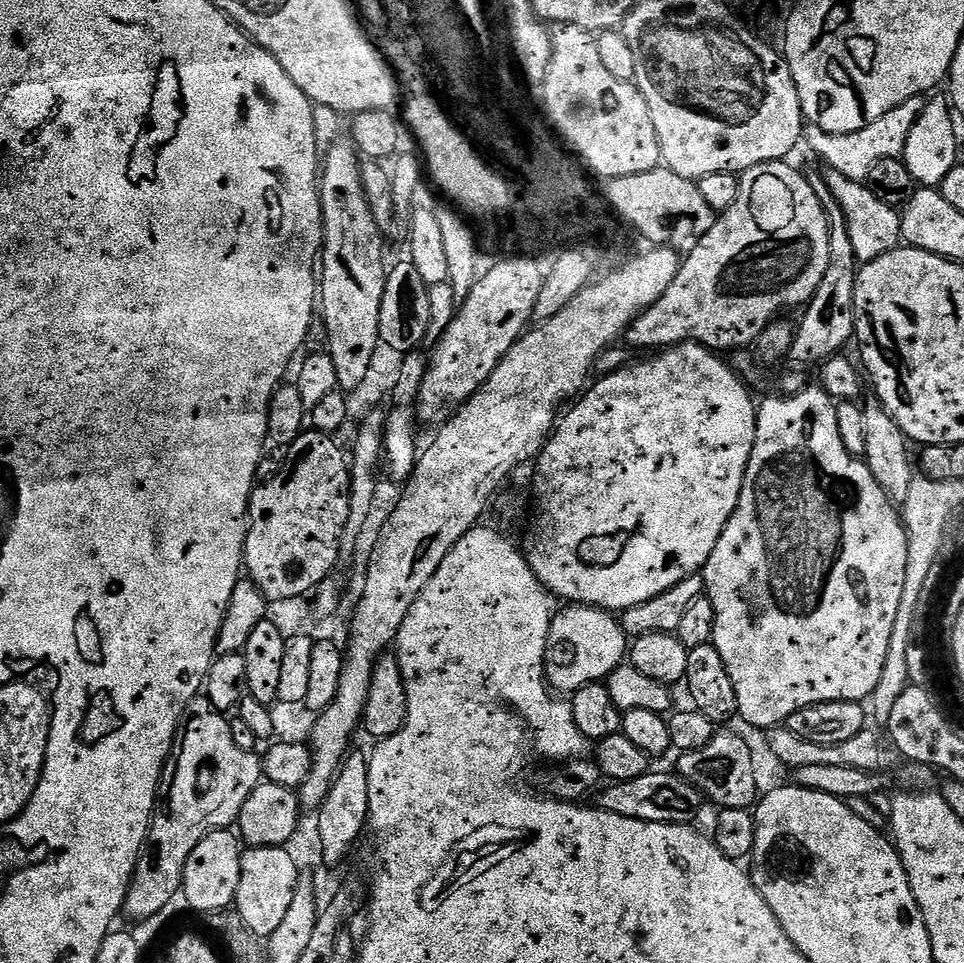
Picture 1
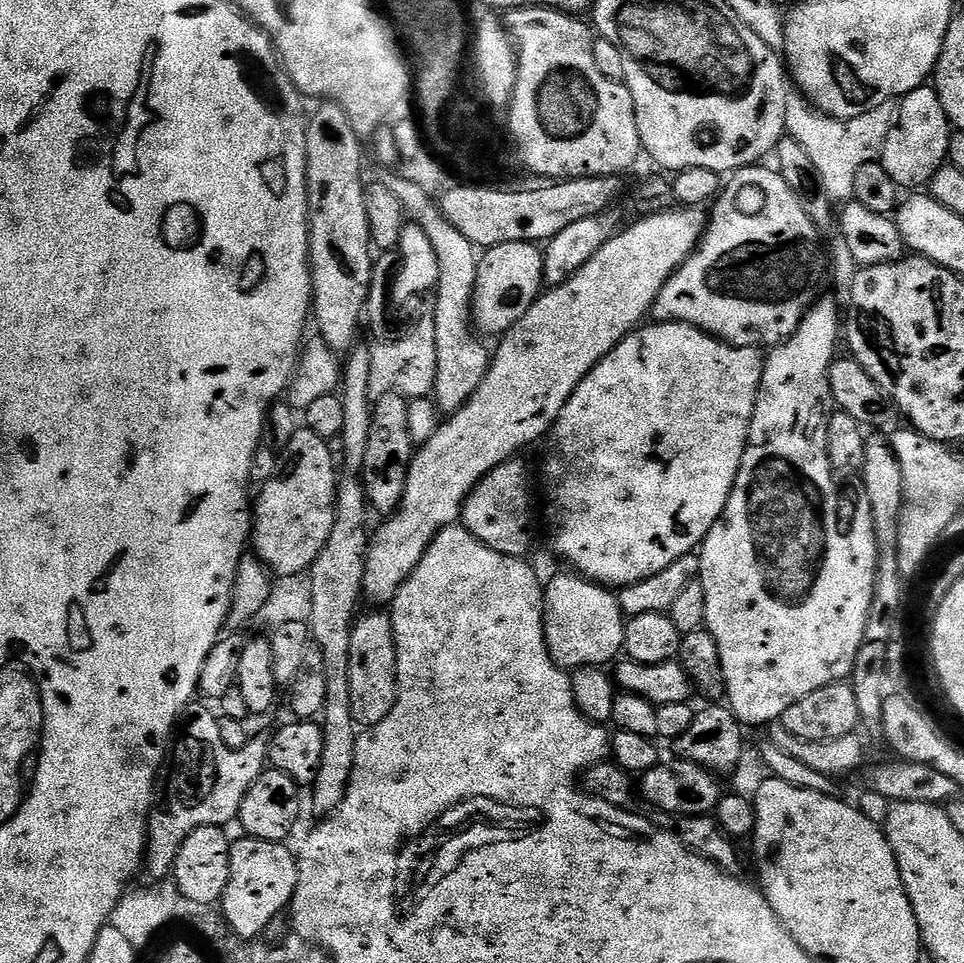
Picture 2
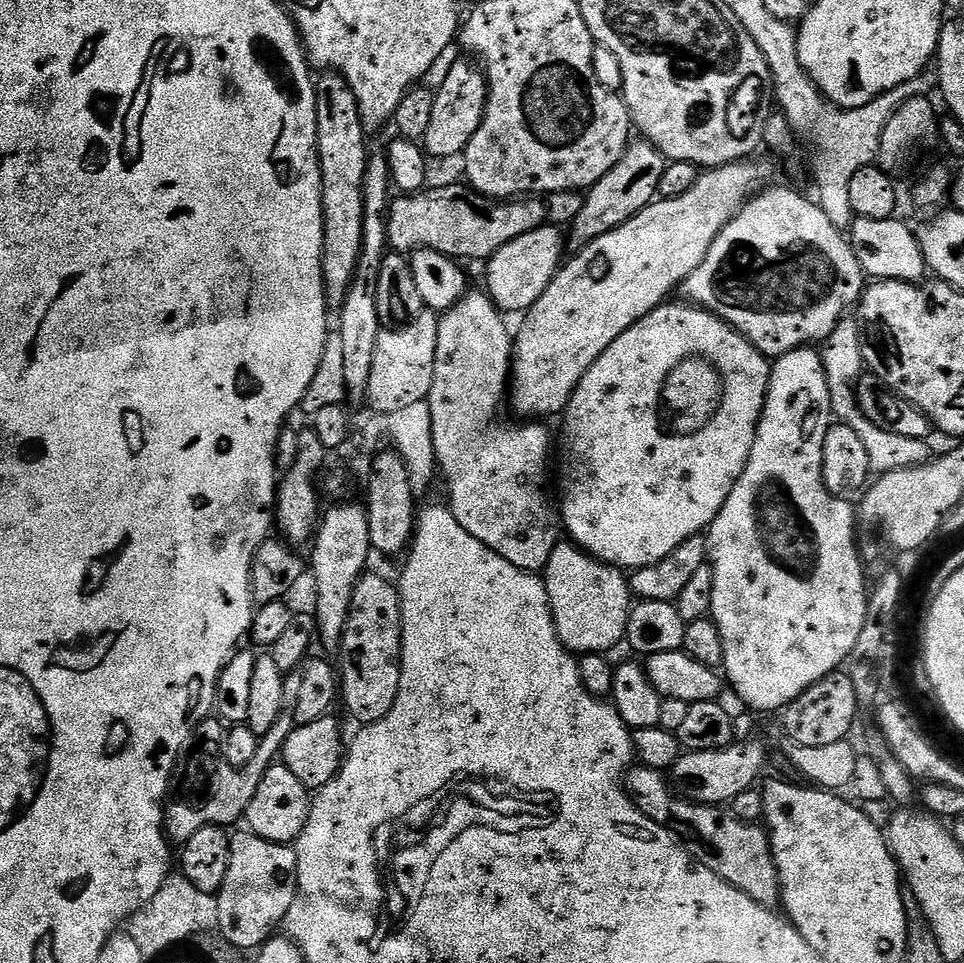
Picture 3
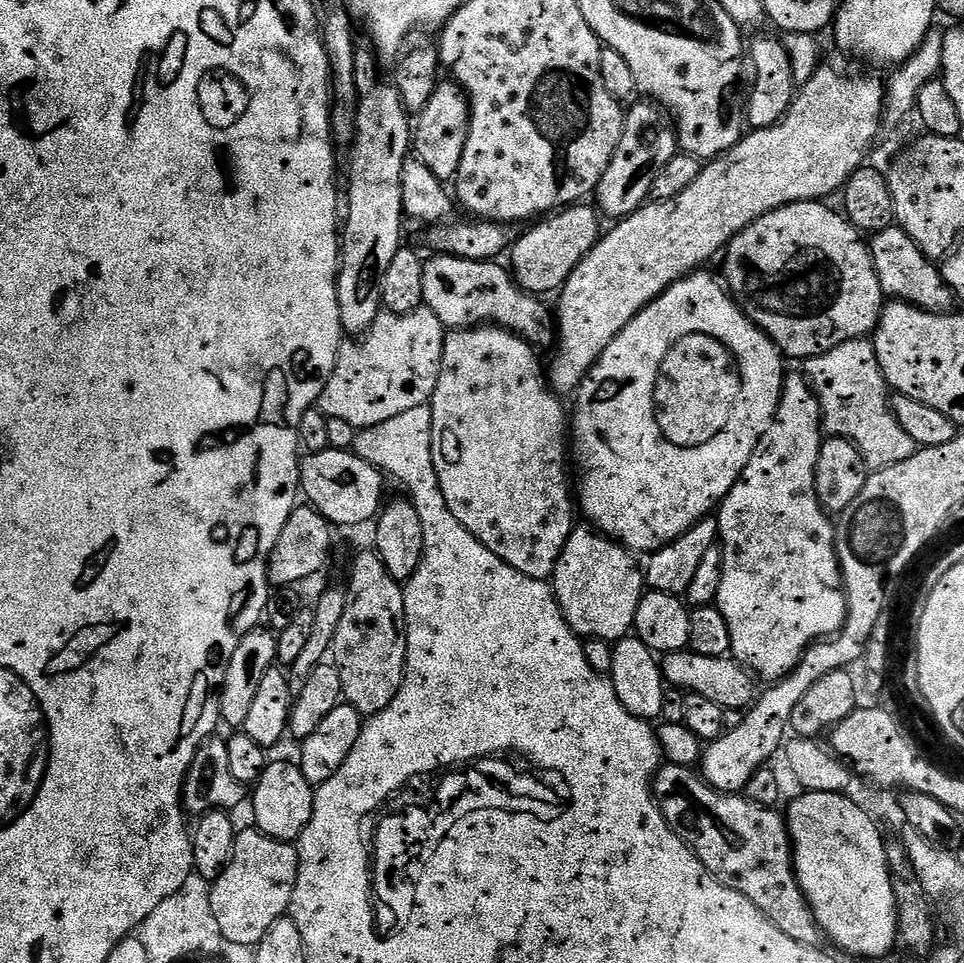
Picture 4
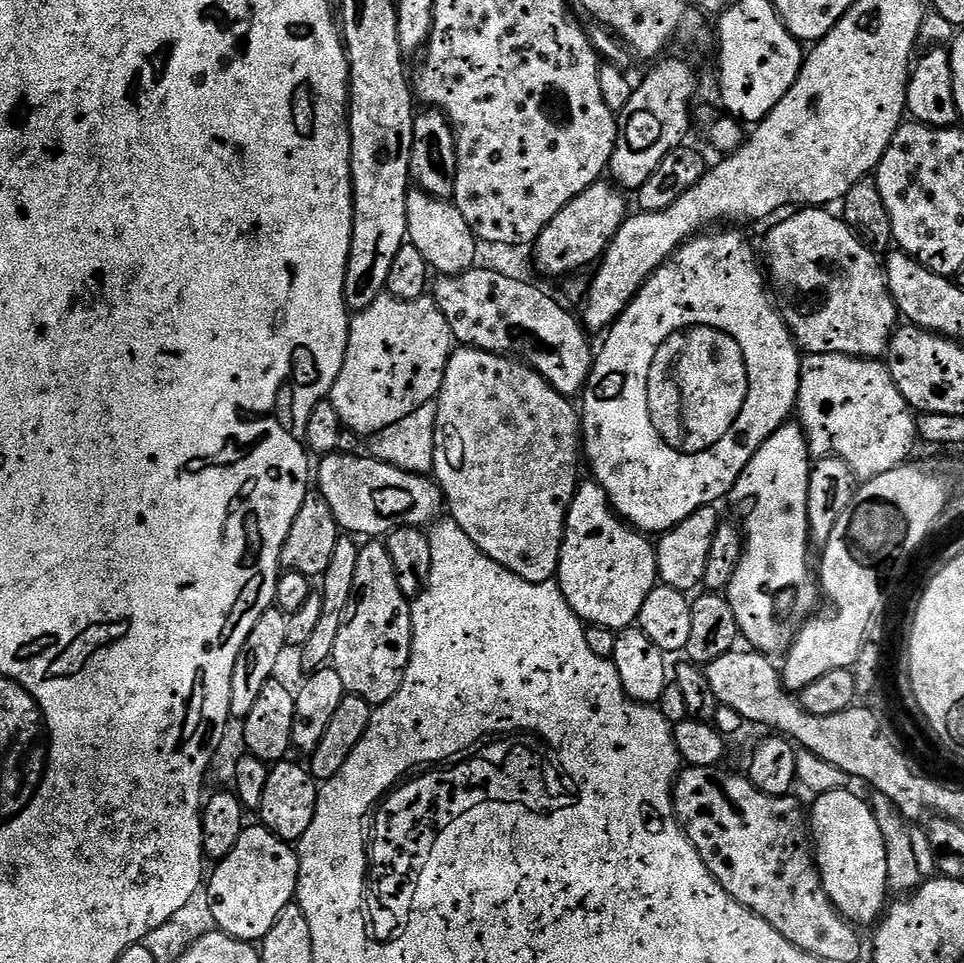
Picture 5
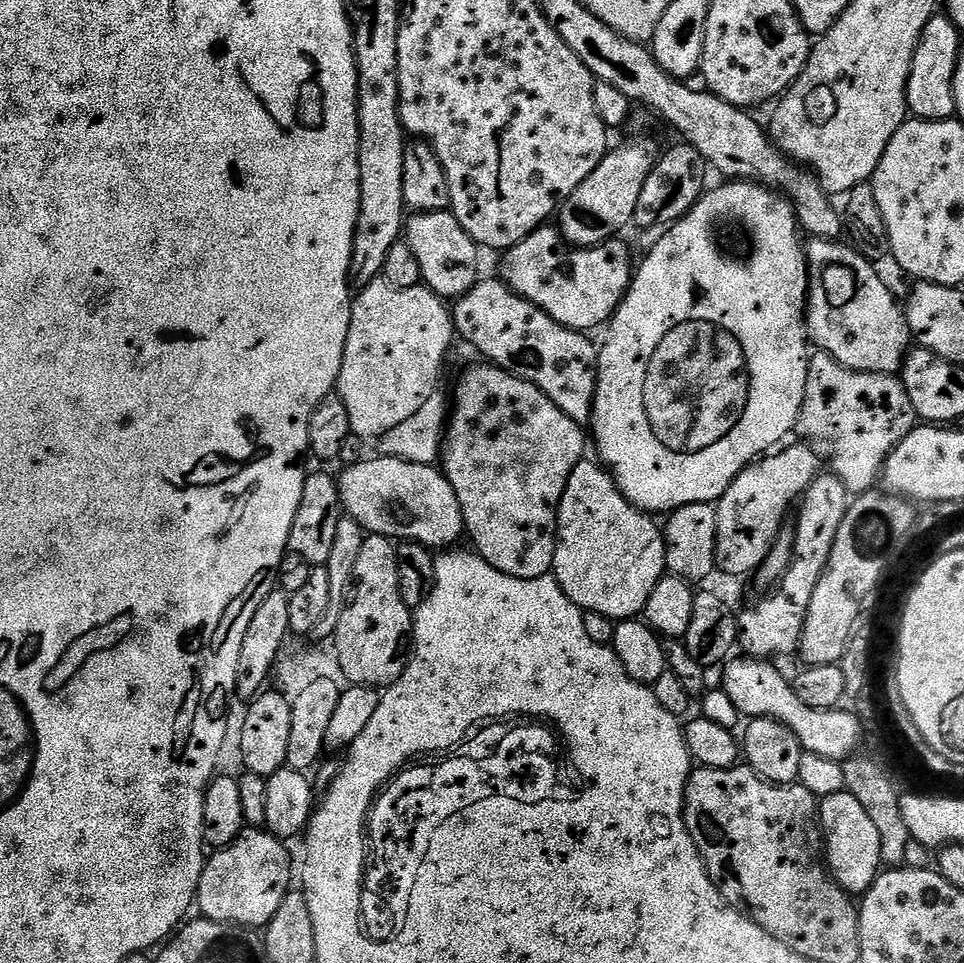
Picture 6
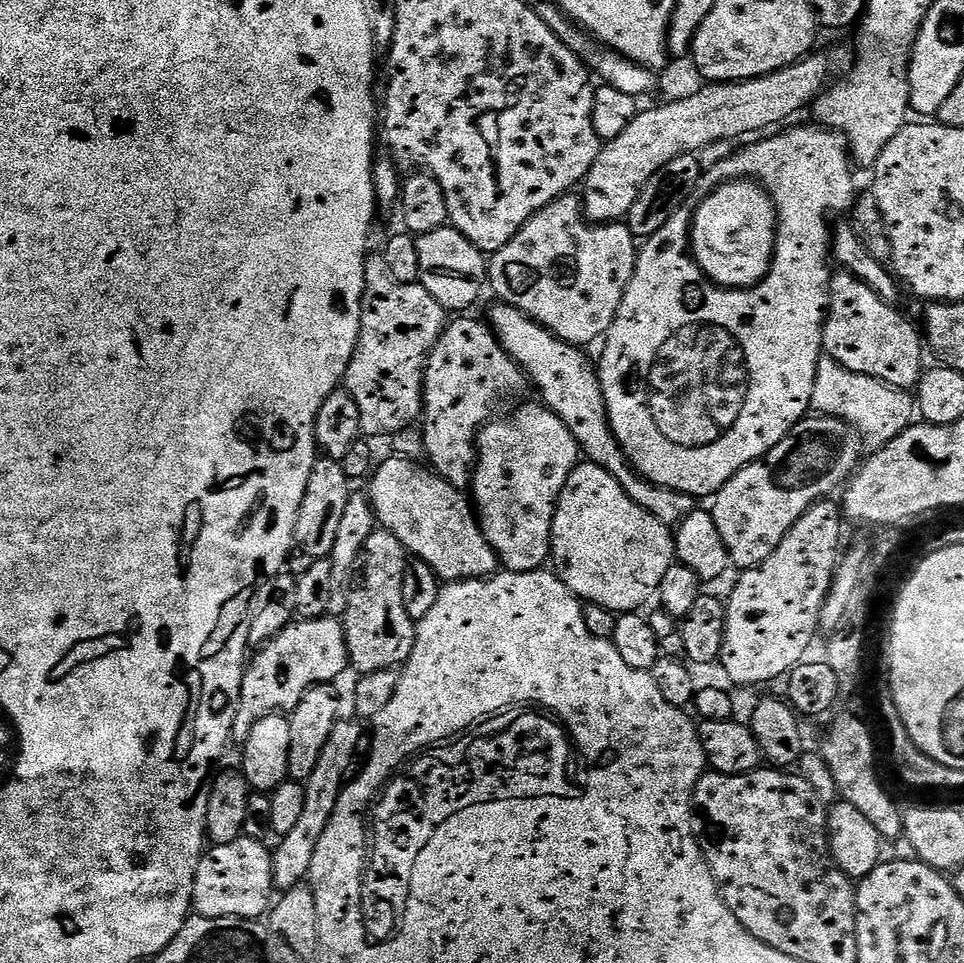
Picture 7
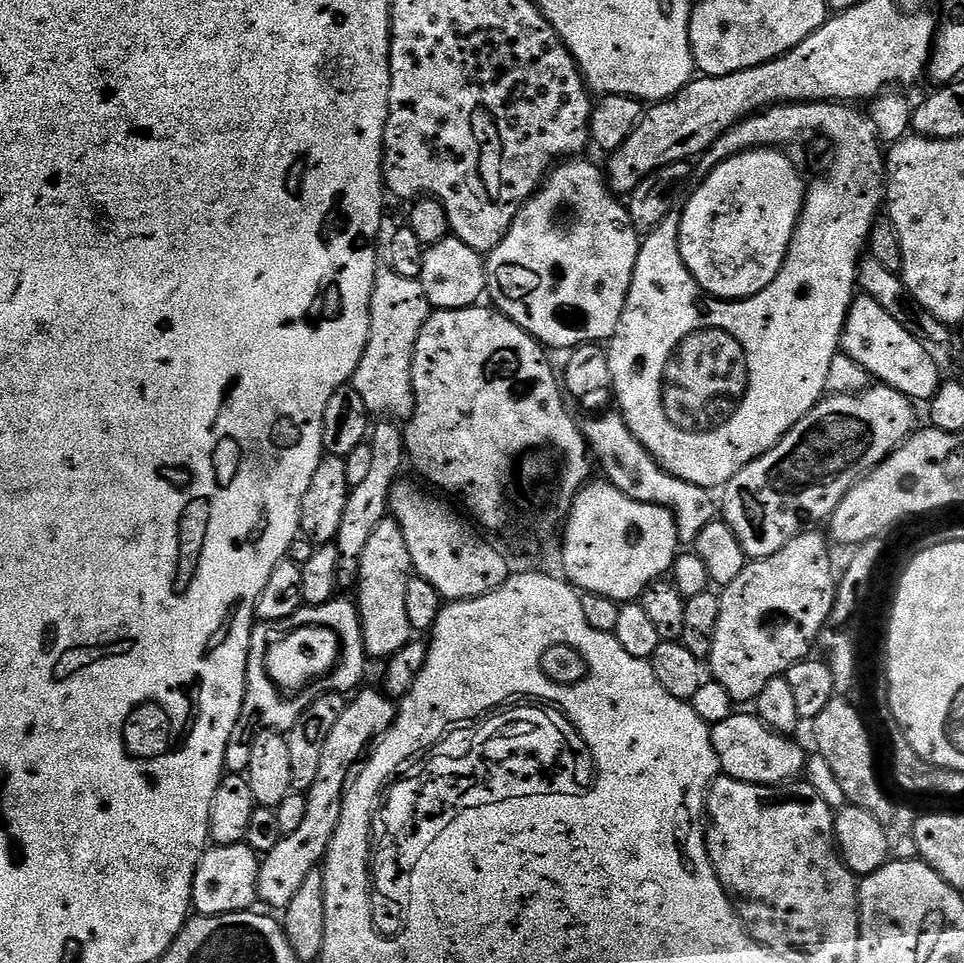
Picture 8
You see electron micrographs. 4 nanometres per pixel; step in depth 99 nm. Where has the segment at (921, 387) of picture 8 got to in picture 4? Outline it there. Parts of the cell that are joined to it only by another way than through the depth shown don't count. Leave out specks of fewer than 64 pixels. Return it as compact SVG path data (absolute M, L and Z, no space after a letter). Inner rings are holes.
M803 200L802 202L794 202L793 204L783 204L778 210L774 210L770 214L766 214L762 218L758 218L750 226L746 226L746 230L742 230L737 234L728 247L722 253L722 261L724 260L724 276L722 275L722 283L730 293L737 306L748 315L762 331L769 336L773 342L779 346L781 353L785 357L793 356L797 362L803 362L812 356L817 356L823 352L834 350L834 346L838 346L847 340L858 340L867 337L875 332L876 323L880 321L880 314L884 311L886 297L882 286L876 277L874 270L874 262L872 254L867 243L862 241L861 233L848 223L847 219L839 211L836 212L832 208L827 208L827 203L817 202L814 200Z

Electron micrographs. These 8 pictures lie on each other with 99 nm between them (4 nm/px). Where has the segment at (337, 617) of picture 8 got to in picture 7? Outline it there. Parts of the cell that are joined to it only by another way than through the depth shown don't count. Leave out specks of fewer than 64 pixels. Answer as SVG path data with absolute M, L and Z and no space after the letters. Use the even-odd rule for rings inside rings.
M297 619L263 645L266 654L257 651L251 657L240 687L240 701L231 734L233 741L247 740L250 730L254 730L254 722L267 716L290 714L312 688L332 684L344 671L349 671L344 625L339 619L332 619Z

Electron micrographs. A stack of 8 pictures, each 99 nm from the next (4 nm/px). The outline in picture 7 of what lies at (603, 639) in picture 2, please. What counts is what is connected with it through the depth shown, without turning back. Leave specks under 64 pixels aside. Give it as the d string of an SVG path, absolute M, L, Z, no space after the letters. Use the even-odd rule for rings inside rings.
M576 465L558 498L550 557L556 577L573 596L617 614L636 612L659 593L662 578L675 560L673 529L642 510L602 466Z

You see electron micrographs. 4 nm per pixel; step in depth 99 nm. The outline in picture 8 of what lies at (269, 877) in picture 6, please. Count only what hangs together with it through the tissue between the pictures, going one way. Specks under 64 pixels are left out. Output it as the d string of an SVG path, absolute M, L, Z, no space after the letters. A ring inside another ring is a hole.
M243 842L209 847L194 874L193 909L201 916L221 916L231 912L249 911L258 900L256 887L260 862L258 853Z

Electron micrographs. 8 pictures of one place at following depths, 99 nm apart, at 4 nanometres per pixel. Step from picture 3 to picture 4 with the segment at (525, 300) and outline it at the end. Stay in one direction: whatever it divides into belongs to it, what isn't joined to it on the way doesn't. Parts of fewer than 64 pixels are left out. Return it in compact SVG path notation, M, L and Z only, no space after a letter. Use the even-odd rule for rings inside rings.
M581 202L533 223L529 227L533 228L521 240L519 237L511 245L510 271L517 287L533 294L559 293L564 283L570 278L570 274L579 266L582 258L590 254L590 250L602 235L601 217L595 207L587 208L588 206L587 203Z

